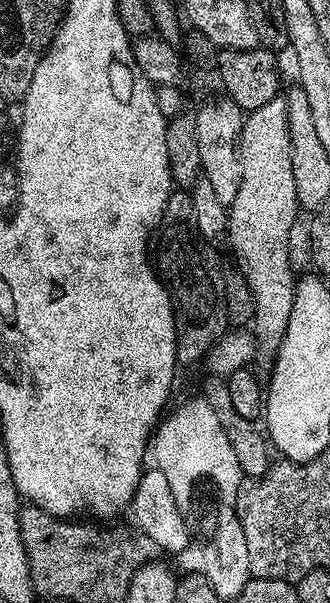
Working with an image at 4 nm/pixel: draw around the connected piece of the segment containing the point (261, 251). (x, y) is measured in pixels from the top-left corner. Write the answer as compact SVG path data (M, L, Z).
M283 95L274 97L266 106L247 113L240 131L240 157L242 158L242 186L234 202L227 205L228 230L226 241L232 251L234 266L250 282L254 293L254 339L259 355L275 357L286 326L290 310L294 308L297 273L292 273L292 260L288 257L288 239L296 224L296 212L301 211L298 190L294 186L294 158L290 146L290 126Z

